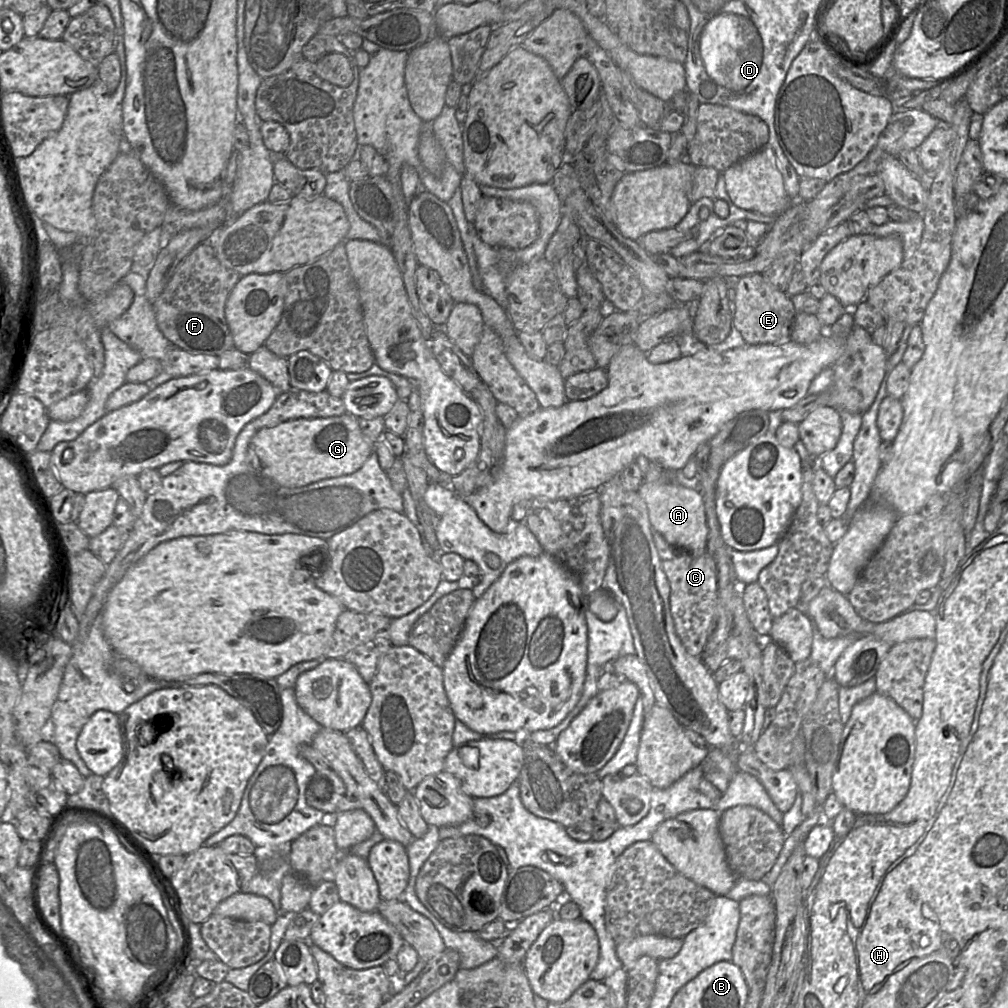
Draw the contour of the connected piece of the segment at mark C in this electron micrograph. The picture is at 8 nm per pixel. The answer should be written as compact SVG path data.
M654 531L653 541L660 558L661 567L670 586L670 612L674 627L686 652L695 657L702 655L717 606L717 567L709 553L693 556L689 552L670 545Z

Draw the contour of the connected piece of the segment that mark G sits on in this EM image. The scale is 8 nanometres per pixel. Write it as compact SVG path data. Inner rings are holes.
M345 413L341 416L314 419L295 419L257 431L249 448L259 461L259 470L277 484L299 488L323 479L350 475L359 470L373 453L374 444L369 444L359 428L358 418Z

